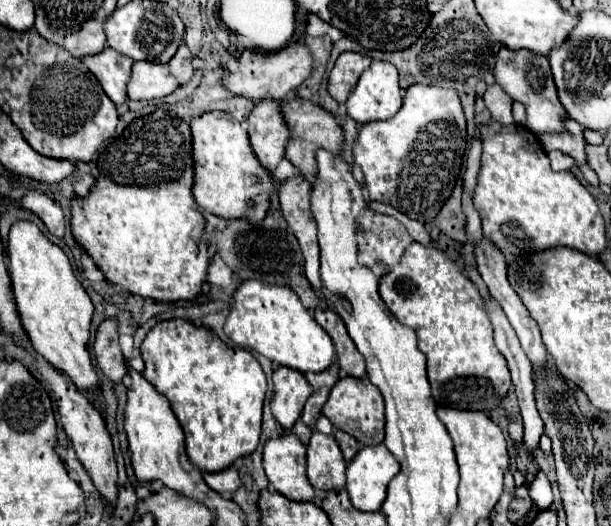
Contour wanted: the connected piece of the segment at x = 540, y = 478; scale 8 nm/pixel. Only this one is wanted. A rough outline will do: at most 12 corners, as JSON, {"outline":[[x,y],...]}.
{"outline":[[544,472],[530,484],[530,498],[538,508],[552,504],[552,488]]}

